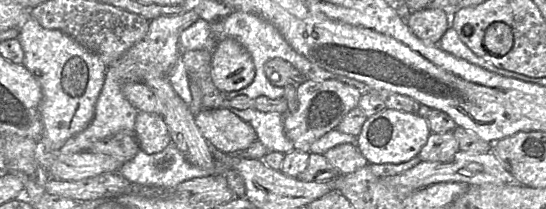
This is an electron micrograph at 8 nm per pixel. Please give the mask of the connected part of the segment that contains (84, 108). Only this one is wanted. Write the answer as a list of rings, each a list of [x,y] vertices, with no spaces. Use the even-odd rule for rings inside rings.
[[[32,17],[23,23],[17,39],[24,52],[22,65],[34,76],[42,91],[40,116],[43,131],[37,141],[50,150],[59,151],[69,138],[91,123],[107,65],[68,35],[46,29]]]

